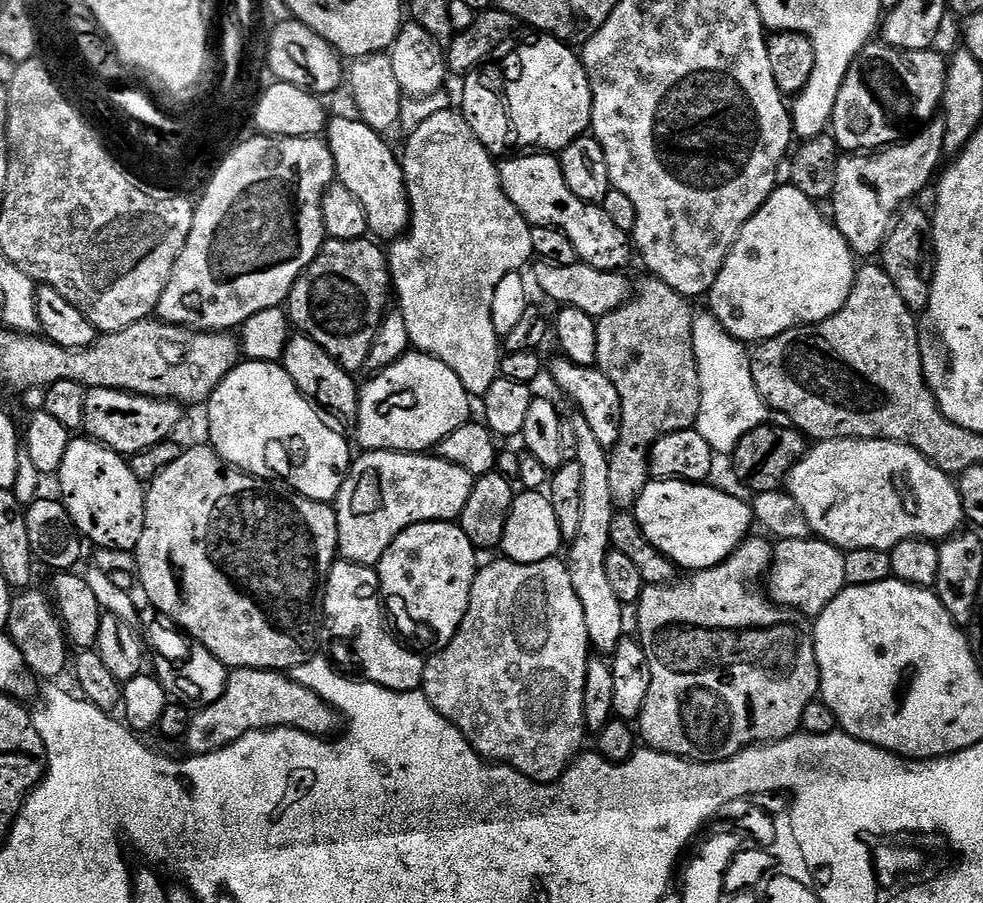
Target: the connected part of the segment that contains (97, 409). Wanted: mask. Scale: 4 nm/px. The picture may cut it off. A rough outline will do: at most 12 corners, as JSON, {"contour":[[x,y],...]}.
{"contour":[[90,388],[83,431],[131,458],[169,439],[174,400]]}

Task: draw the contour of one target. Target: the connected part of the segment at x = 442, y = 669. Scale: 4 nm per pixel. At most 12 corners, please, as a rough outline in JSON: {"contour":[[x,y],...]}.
{"contour":[[563,559],[477,571],[422,691],[550,784],[585,747]]}

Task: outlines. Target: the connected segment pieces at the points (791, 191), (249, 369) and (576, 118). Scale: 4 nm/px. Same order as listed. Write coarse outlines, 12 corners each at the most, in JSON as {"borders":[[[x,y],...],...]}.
{"borders":[[[777,186],[710,293],[735,340],[838,314],[858,260],[802,190]],[[245,359],[207,401],[225,462],[335,501],[354,452],[287,367]],[[543,34],[463,77],[493,157],[589,131],[583,59]]]}

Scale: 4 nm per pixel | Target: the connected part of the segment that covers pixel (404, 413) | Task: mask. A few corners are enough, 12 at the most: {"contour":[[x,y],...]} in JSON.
{"contour":[[412,350],[360,388],[361,449],[424,454],[469,423],[446,362]]}

